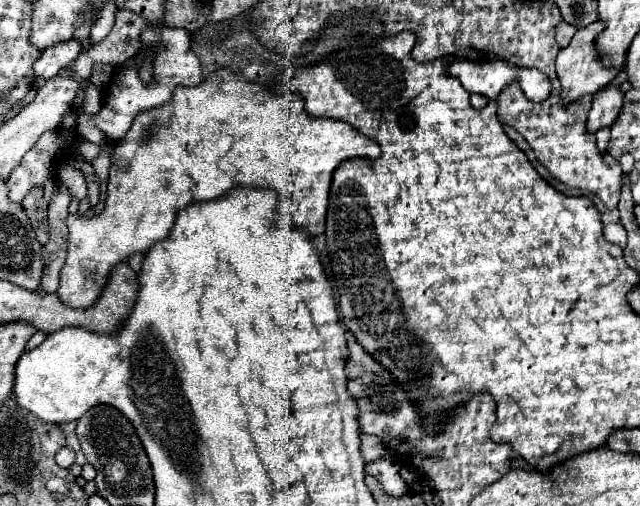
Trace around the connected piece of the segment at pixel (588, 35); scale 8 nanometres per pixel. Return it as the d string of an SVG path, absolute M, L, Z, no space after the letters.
M595 21L583 29L577 29L571 43L557 55L557 75L561 81L561 97L565 103L577 101L583 95L595 95L599 89L609 85L623 69L603 69L599 65L599 53L595 53L595 37L603 31L603 23Z

